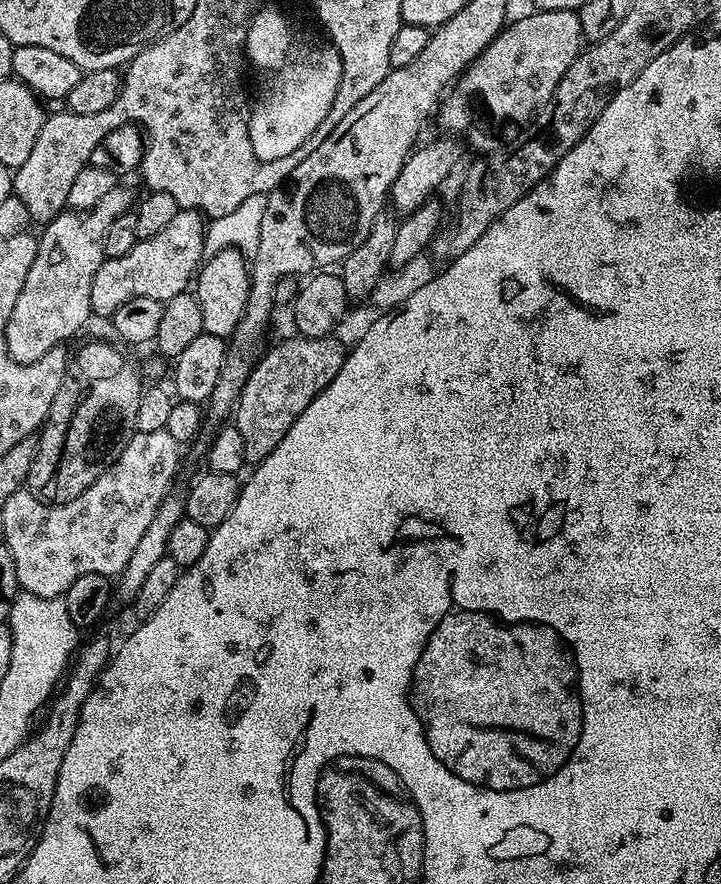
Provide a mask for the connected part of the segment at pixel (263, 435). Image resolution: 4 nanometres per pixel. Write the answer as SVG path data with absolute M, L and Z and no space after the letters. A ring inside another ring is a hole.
M297 335L295 339L284 340L269 352L267 349L256 361L250 378L246 378L246 386L242 386L234 413L234 427L242 434L249 465L258 465L271 454L274 446L286 438L286 430L298 422L298 414L302 414L302 410L330 386L334 374L342 370L346 348L336 341L335 335L318 338Z

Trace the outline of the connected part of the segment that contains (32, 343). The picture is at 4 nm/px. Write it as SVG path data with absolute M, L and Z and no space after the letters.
M117 186L88 212L65 210L43 225L41 232L44 233L39 233L36 242L36 257L26 274L22 294L18 294L18 302L14 302L14 314L10 314L2 334L14 362L38 362L38 358L67 345L67 340L85 327L92 315L90 286L94 286L94 274L98 274L98 266L106 259L106 230L110 230L114 218L129 211L131 200L124 186Z

